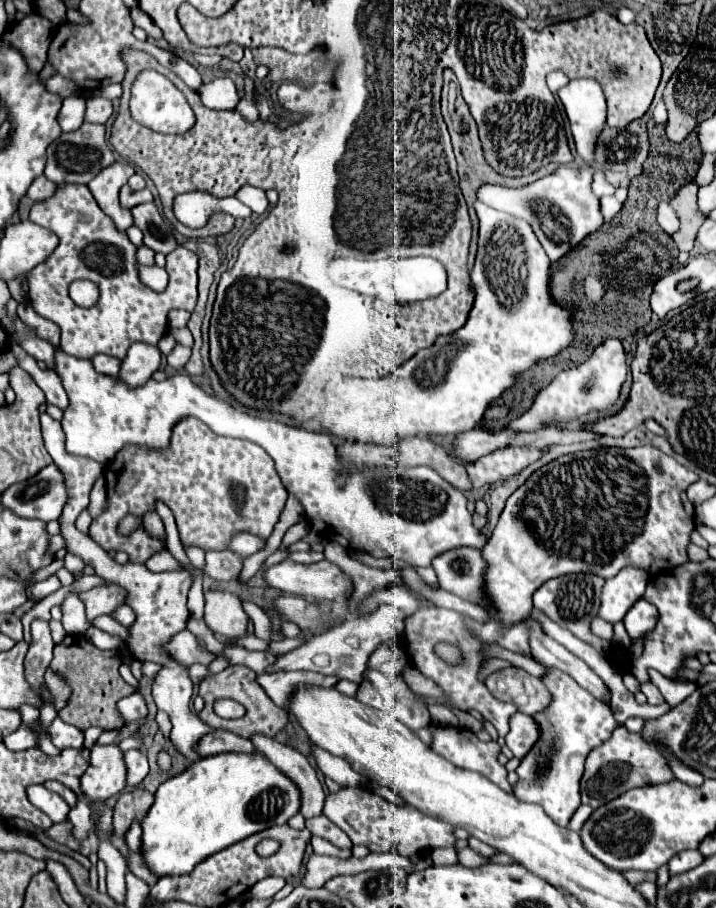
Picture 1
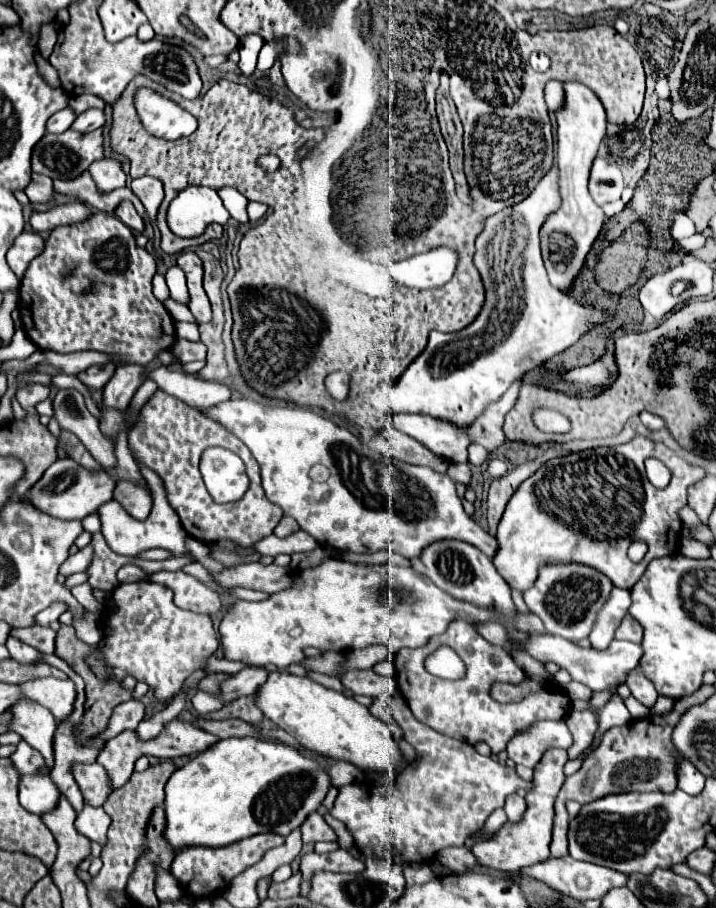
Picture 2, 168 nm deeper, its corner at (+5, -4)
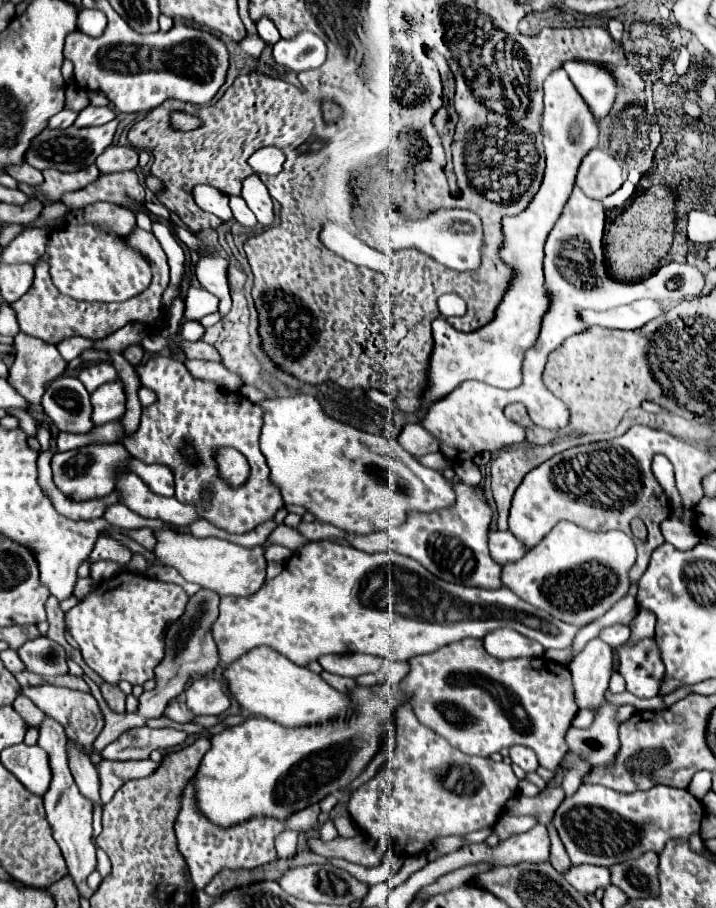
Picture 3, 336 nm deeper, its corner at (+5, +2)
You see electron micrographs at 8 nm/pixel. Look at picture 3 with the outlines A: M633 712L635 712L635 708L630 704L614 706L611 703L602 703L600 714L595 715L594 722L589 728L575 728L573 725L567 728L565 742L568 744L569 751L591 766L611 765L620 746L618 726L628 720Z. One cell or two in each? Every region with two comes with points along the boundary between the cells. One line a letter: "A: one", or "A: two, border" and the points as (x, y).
A: one

